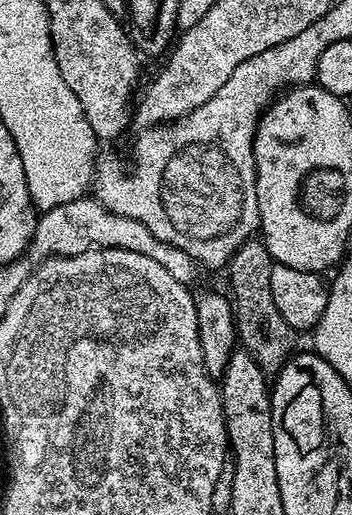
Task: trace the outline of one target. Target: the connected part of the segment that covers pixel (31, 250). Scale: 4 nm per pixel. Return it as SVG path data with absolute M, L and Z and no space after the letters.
M82 197L71 201L67 205L59 205L55 209L44 212L38 218L33 239L27 248L27 255L28 258L33 258L33 261L40 261L50 257L77 255L80 251L86 249L100 249L103 247L118 247L120 251L131 251L145 257L151 257L151 261L159 261L159 265L163 265L163 269L167 269L167 273L171 273L171 277L175 277L175 281L186 285L192 284L192 279L196 277L197 271L199 272L198 263L187 253L183 253L183 249L175 249L175 245L167 245L163 241L159 241L145 225L139 225L139 221L131 221L129 217L119 217L115 213L111 213L93 197Z

